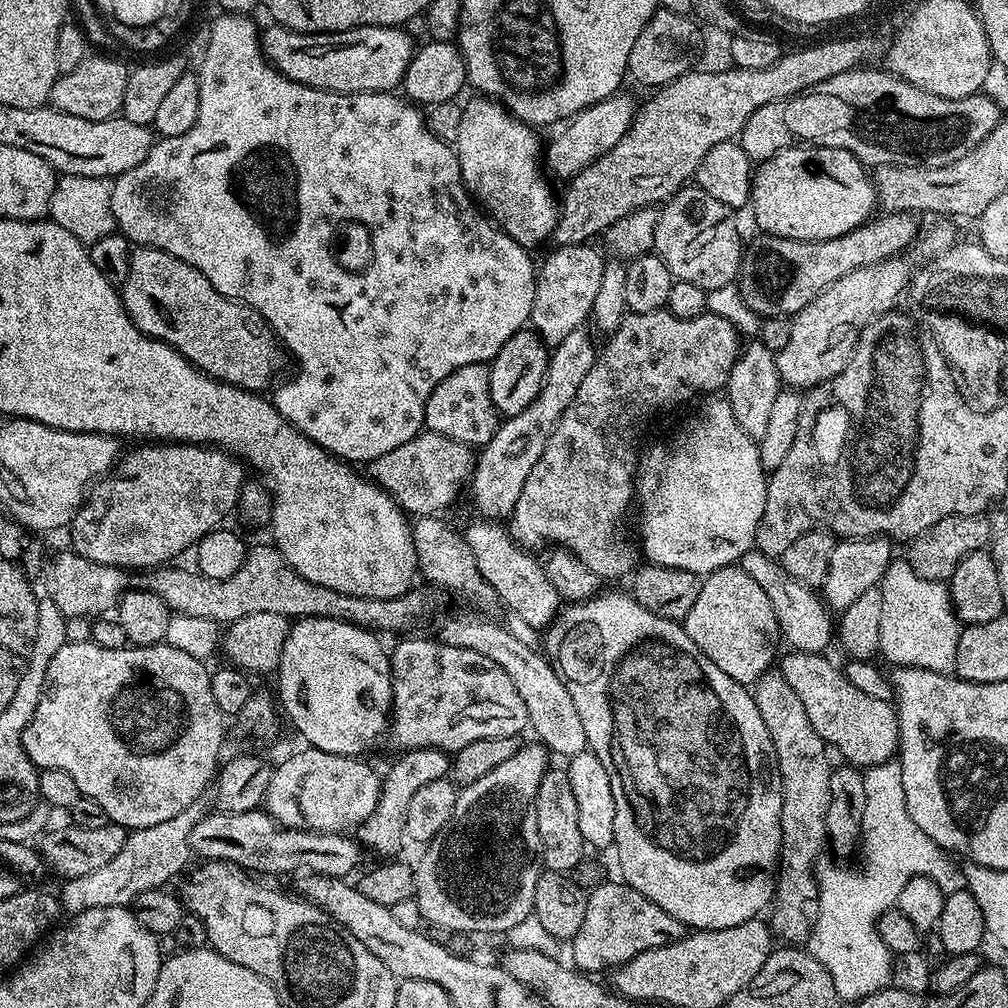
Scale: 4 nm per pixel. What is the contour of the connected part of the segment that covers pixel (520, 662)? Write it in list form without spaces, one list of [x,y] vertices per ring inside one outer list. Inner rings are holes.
[[[460,612],[454,616],[448,616],[440,624],[438,639],[442,644],[458,646],[462,650],[474,650],[490,662],[502,666],[506,674],[514,682],[518,689],[518,695],[526,706],[526,714],[531,731],[536,731],[535,739],[548,749],[549,753],[556,752],[563,758],[577,756],[579,752],[588,748],[586,730],[582,726],[582,718],[578,715],[578,709],[574,707],[574,698],[570,698],[570,690],[566,690],[564,679],[556,669],[552,667],[551,660],[543,651],[525,646],[519,638],[514,638],[510,630],[503,623],[487,620],[484,616],[478,616],[472,612]]]

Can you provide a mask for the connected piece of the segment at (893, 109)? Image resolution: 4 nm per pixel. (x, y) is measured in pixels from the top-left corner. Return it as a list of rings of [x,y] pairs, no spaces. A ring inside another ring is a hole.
[[[861,66],[842,74],[834,74],[834,78],[826,78],[826,82],[818,82],[818,86],[810,86],[790,98],[758,106],[758,110],[746,118],[746,126],[738,137],[749,160],[769,160],[782,148],[815,146],[852,152],[865,166],[946,166],[970,154],[970,150],[974,150],[974,146],[982,143],[992,133],[994,126],[998,126],[1002,109],[989,96],[977,94],[953,100],[942,98],[906,82],[901,76],[893,76],[887,70],[879,72],[876,68],[868,67],[872,66]]]

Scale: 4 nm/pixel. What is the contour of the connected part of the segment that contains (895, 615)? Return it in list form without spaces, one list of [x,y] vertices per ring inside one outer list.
[[[896,558],[888,565],[878,587],[882,594],[879,655],[885,656],[892,666],[955,673],[962,625],[952,606],[947,583],[922,578],[909,566],[907,559]]]

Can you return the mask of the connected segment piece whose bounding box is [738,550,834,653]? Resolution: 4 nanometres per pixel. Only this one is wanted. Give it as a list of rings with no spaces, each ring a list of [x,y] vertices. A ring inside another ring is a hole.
[[[758,550],[747,552],[738,562],[738,567],[746,570],[762,590],[772,597],[774,618],[778,618],[778,626],[783,643],[797,652],[823,653],[824,647],[834,640],[834,616],[824,603],[819,591],[807,588],[787,572],[779,559],[762,554]]]

